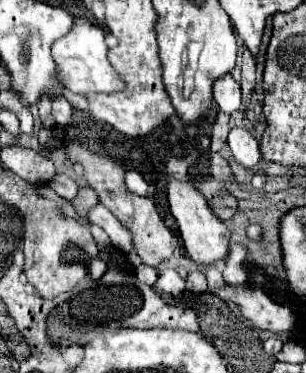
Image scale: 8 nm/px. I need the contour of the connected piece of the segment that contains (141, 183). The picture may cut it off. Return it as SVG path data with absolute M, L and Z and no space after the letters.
M126 172L126 188L130 190L130 192L134 192L134 194L142 194L142 196L146 196L146 190L148 190L148 184L146 184L146 180L138 174L138 172Z

